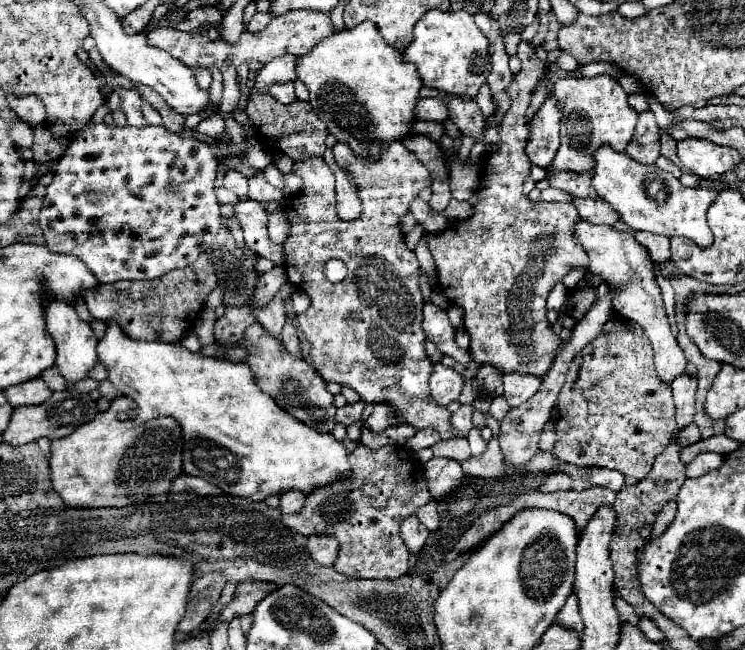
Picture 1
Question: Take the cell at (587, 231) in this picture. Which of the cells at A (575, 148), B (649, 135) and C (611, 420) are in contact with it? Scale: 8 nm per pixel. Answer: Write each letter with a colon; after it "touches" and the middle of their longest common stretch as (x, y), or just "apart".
A: apart
B: apart
C: touches (650, 345)

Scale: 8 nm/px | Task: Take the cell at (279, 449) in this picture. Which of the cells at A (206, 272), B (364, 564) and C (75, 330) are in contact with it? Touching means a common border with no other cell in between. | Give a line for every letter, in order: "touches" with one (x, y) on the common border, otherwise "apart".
A: touches (137, 339)
B: touches (335, 480)
C: touches (96, 351)

